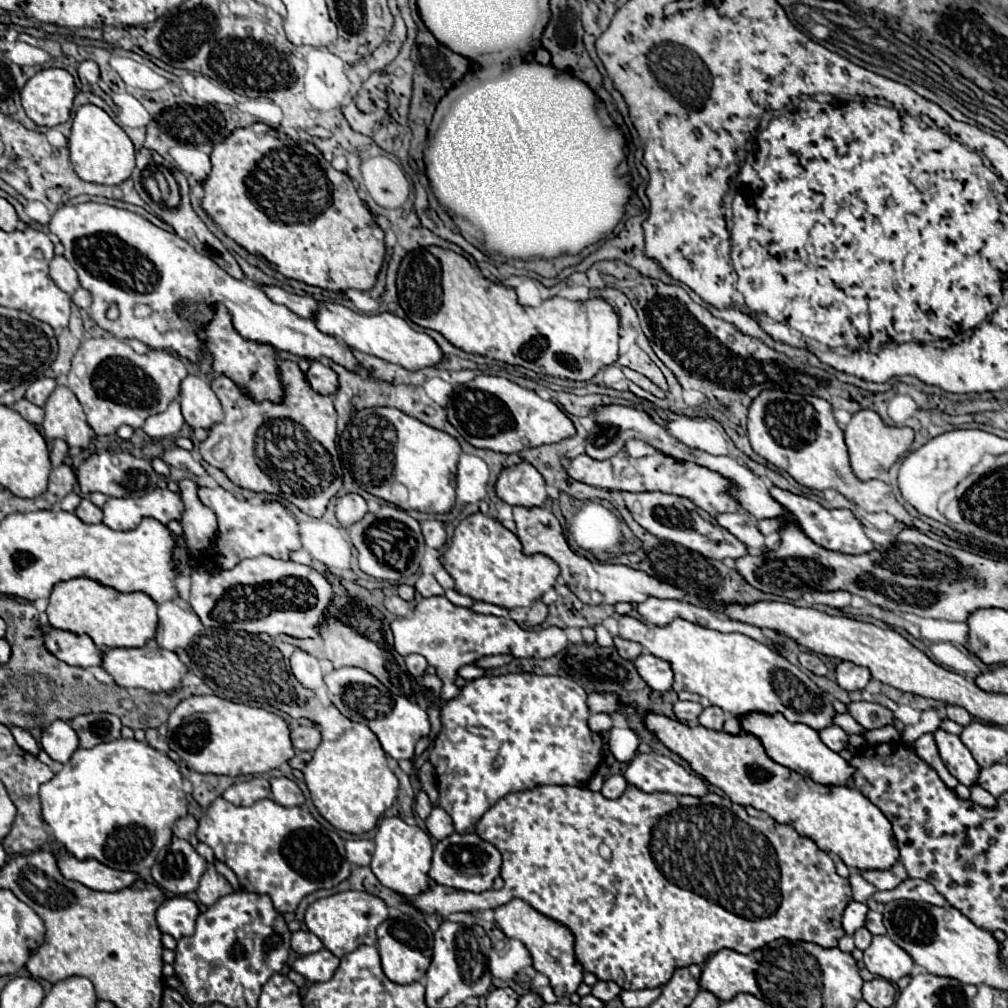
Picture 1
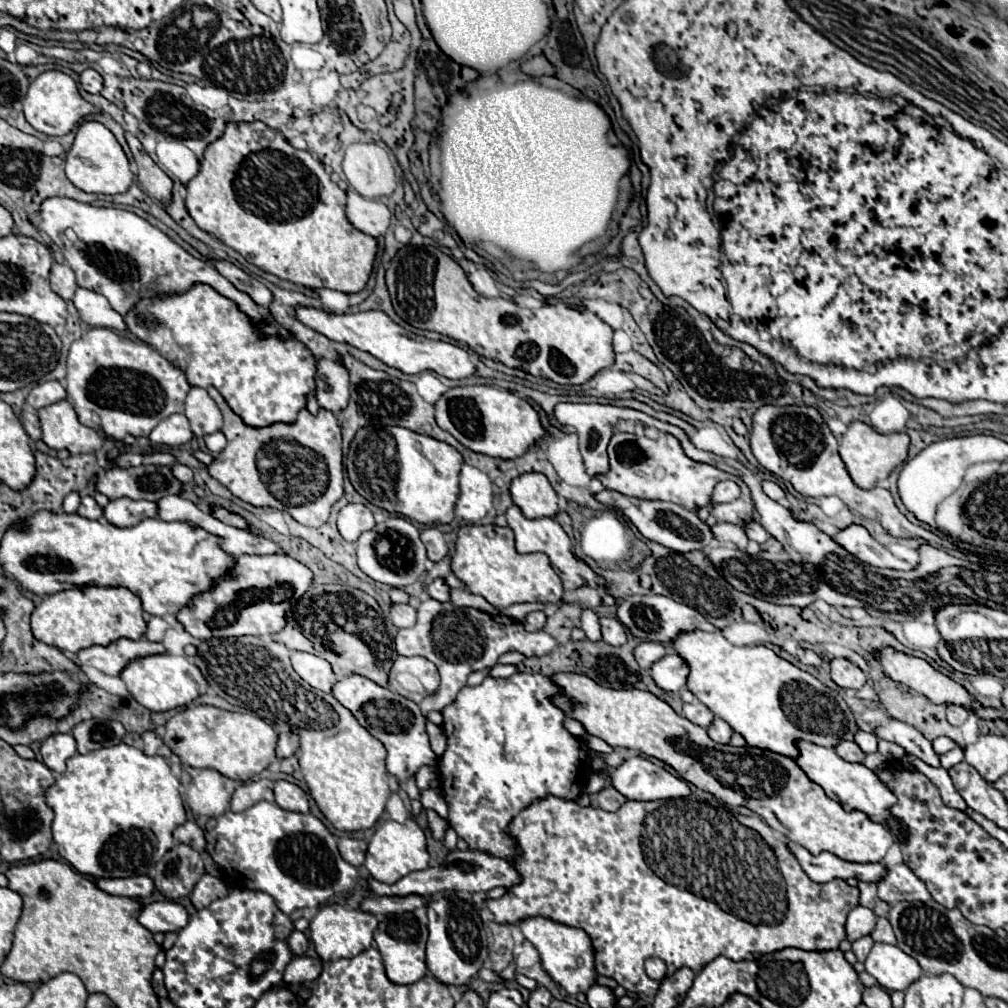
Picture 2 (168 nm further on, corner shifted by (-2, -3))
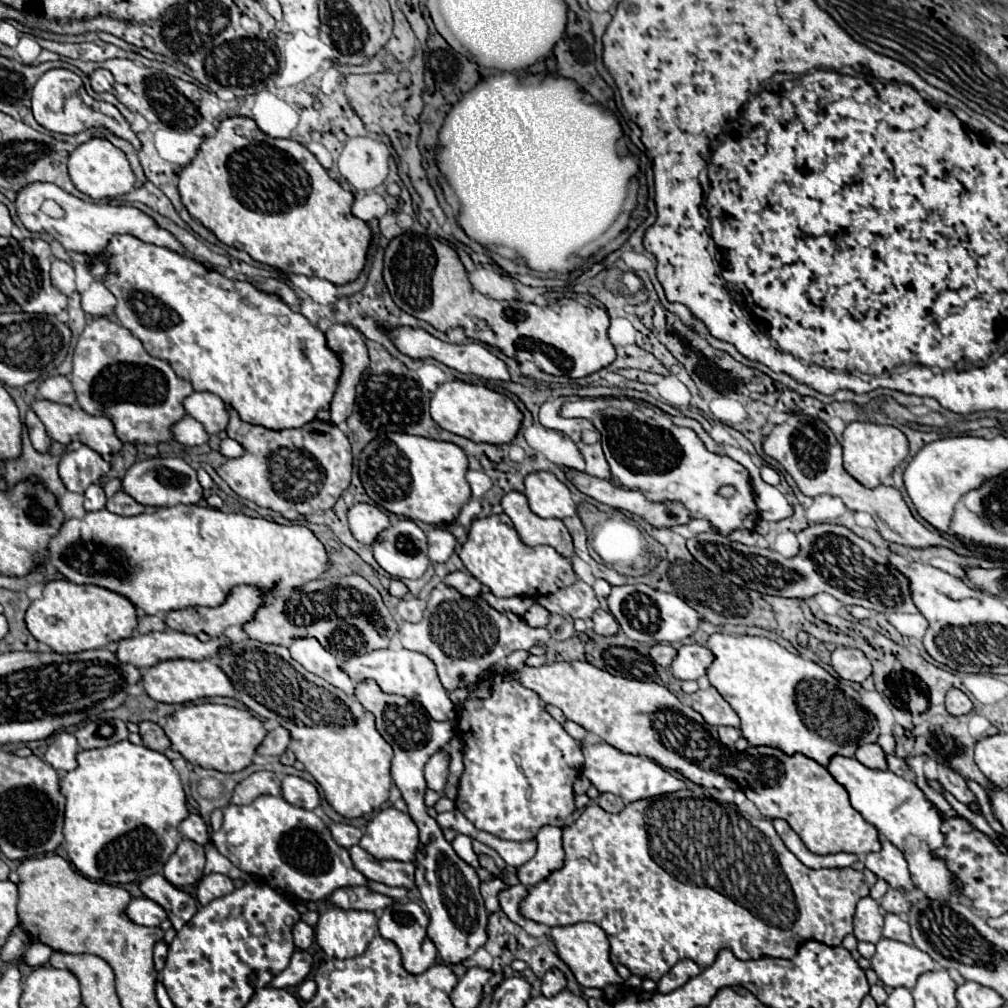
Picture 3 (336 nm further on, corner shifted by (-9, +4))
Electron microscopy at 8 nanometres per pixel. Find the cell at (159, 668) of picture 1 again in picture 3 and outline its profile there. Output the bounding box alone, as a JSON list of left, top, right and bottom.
[142,659,234,703]

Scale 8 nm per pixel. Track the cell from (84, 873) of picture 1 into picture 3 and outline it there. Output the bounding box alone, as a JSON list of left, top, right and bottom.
[140,875,198,931]

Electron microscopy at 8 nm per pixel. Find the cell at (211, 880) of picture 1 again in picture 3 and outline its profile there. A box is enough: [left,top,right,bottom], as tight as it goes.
[198,875,234,905]

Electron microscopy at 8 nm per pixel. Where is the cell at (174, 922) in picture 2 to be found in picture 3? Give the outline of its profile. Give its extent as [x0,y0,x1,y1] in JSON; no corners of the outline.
[126,897,168,927]

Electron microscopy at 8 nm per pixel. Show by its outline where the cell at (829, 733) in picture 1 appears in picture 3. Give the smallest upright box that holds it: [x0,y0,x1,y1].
[856,743,888,771]

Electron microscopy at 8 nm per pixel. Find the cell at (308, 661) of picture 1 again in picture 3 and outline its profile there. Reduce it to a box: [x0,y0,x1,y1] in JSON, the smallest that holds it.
[290,637,354,697]

